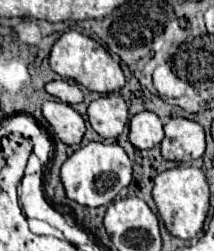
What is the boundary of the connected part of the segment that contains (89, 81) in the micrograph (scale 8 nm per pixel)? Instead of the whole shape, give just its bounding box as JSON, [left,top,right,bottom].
[49,31,125,95]

